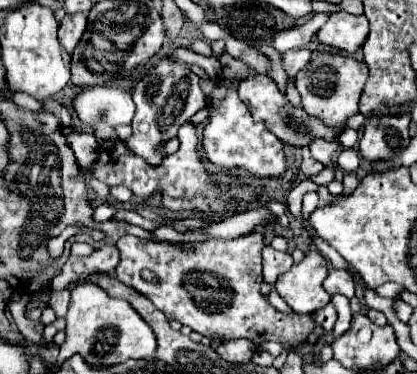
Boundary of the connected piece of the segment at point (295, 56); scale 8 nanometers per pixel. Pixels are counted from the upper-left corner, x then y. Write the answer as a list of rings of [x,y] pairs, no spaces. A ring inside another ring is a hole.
[[[312,49],[286,51],[286,53],[282,55],[282,61],[284,61],[284,69],[286,69],[288,77],[294,77],[300,69],[304,69],[310,59],[312,59]]]

